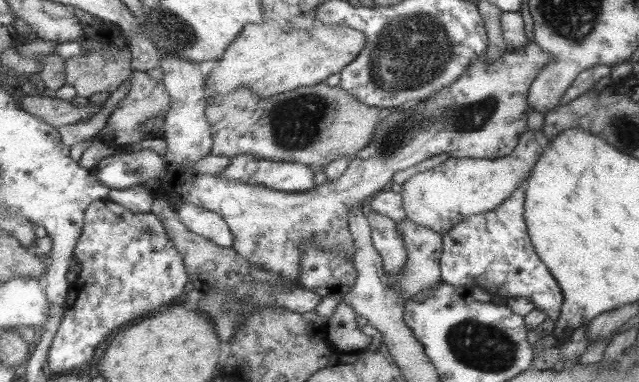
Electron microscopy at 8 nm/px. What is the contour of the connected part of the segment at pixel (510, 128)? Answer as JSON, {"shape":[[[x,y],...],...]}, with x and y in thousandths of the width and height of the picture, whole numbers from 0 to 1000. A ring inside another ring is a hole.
{"shape":[[[836,110],[812,128],[801,128],[775,162],[762,165],[761,154],[750,152],[748,160],[737,165],[736,181],[731,181],[717,212],[709,215],[698,233],[687,236],[684,246],[674,246],[674,254],[665,257],[665,262],[626,277],[606,301],[599,301],[579,380],[548,419],[548,432],[534,463],[509,482],[495,484],[490,497],[449,505],[415,487],[394,487],[383,476],[349,469],[346,458],[311,455],[302,442],[291,442],[296,427],[310,424],[321,406],[327,406],[330,385],[335,382],[333,338],[329,332],[322,301],[327,257],[322,243],[322,202],[311,183],[308,165],[286,154],[285,147],[261,139],[261,144],[254,144],[252,165],[255,223],[268,254],[266,291],[257,312],[252,351],[261,374],[261,403],[254,408],[261,435],[261,453],[257,471],[252,471],[254,495],[246,497],[243,508],[252,518],[258,516],[275,547],[280,547],[288,529],[341,555],[358,586],[360,602],[366,613],[363,649],[374,668],[402,696],[441,720],[449,733],[465,736],[473,715],[473,641],[487,634],[490,623],[498,647],[505,647],[509,654],[527,654],[554,678],[557,639],[548,599],[549,547],[554,547],[559,526],[596,503],[596,495],[612,474],[612,463],[621,448],[640,442],[640,437],[693,401],[703,403],[706,414],[767,419],[803,401],[817,348],[826,340],[825,257],[831,220],[844,186],[853,178],[856,162],[862,162],[864,154],[862,139],[850,134]]]}

